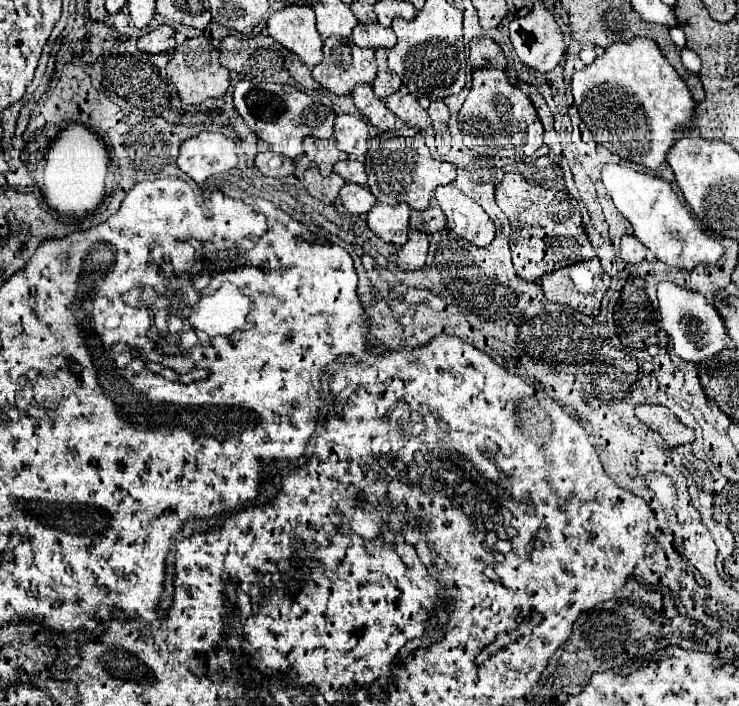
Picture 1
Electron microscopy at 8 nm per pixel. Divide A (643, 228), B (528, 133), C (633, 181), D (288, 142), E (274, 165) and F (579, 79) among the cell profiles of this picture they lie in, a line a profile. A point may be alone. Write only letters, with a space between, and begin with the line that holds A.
A C
B
D
E
F

